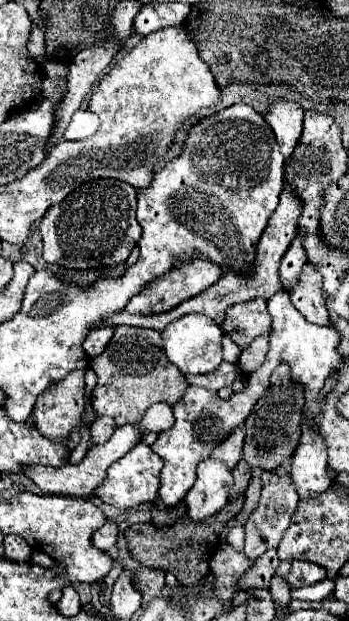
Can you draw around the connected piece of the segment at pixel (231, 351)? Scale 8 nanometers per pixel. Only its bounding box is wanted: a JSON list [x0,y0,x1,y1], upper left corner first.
[223,337,241,363]

